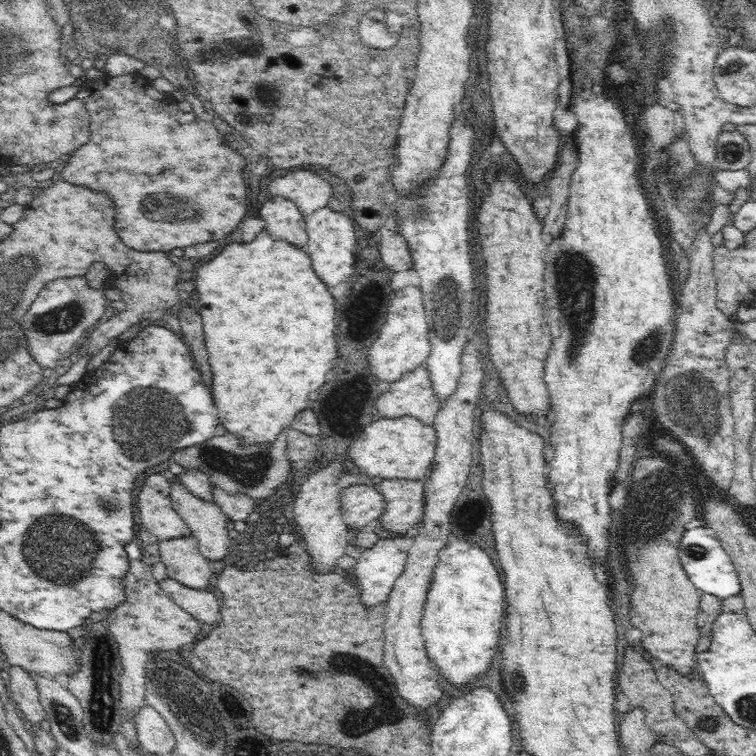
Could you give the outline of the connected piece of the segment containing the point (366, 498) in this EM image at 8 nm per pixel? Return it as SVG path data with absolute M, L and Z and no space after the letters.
M368 484L352 485L341 492L340 508L342 516L350 528L362 528L369 522L381 520L385 512L386 499L384 495Z

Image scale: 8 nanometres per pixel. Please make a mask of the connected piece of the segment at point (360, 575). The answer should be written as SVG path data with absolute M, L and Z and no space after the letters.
M386 536L386 538L378 538L378 542L372 548L366 549L361 553L360 558L352 570L359 589L362 592L362 601L366 605L376 605L378 602L386 602L392 592L396 579L403 573L407 553L398 546L398 538Z

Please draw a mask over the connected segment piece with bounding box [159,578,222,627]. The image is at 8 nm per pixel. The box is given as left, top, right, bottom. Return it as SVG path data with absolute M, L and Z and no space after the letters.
M170 578L162 579L159 585L165 596L168 596L198 623L221 626L221 602L211 589L195 591L194 588L182 587L180 583Z

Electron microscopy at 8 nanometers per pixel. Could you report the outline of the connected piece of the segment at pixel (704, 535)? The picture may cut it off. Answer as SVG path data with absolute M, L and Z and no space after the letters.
M699 526L683 532L678 552L681 565L694 587L701 593L711 594L719 600L736 596L741 590L736 569L719 540L712 538L708 531L706 526Z

